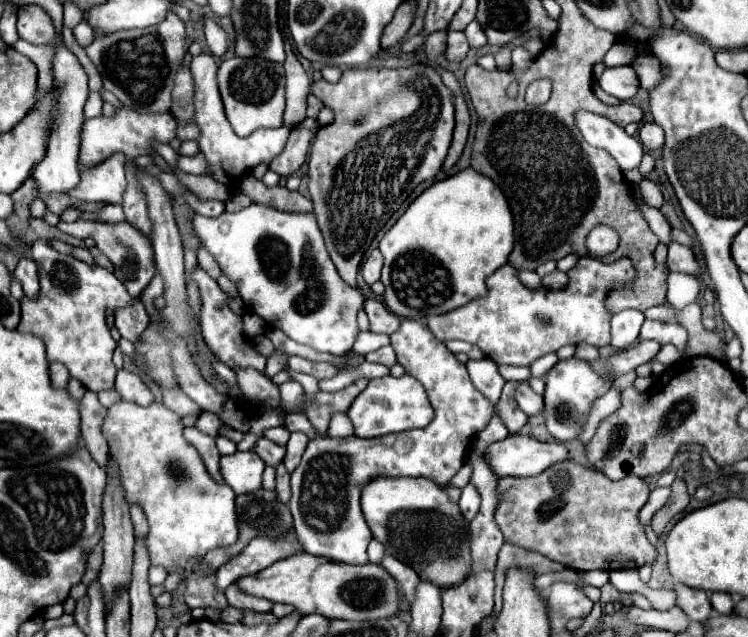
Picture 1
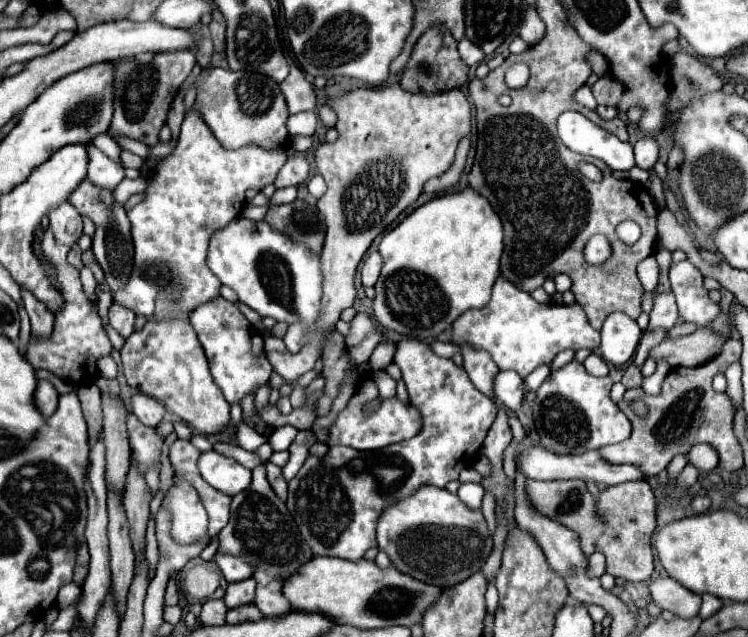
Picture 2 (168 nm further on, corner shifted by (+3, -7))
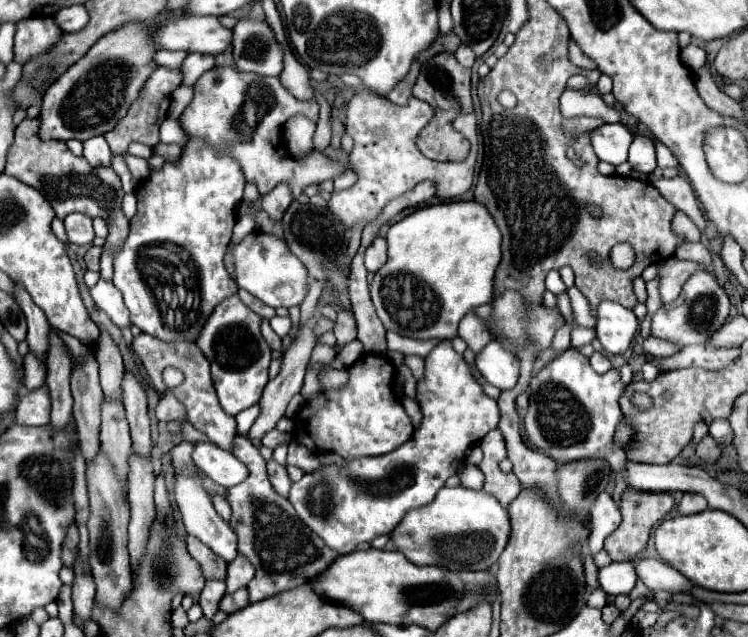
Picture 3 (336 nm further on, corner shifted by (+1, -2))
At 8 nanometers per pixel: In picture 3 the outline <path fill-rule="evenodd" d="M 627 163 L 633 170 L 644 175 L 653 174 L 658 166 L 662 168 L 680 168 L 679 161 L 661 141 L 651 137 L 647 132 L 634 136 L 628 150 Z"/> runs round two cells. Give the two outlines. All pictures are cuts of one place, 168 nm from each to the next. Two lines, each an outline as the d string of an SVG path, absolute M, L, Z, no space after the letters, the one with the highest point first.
M642 132L634 136L628 150L627 163L633 170L644 175L653 174L653 170L658 166L656 160L656 148L652 137L647 132Z
M652 137L653 144L656 148L656 160L658 167L662 168L680 168L679 161L675 159L675 156L669 151L668 147L663 145L661 141Z

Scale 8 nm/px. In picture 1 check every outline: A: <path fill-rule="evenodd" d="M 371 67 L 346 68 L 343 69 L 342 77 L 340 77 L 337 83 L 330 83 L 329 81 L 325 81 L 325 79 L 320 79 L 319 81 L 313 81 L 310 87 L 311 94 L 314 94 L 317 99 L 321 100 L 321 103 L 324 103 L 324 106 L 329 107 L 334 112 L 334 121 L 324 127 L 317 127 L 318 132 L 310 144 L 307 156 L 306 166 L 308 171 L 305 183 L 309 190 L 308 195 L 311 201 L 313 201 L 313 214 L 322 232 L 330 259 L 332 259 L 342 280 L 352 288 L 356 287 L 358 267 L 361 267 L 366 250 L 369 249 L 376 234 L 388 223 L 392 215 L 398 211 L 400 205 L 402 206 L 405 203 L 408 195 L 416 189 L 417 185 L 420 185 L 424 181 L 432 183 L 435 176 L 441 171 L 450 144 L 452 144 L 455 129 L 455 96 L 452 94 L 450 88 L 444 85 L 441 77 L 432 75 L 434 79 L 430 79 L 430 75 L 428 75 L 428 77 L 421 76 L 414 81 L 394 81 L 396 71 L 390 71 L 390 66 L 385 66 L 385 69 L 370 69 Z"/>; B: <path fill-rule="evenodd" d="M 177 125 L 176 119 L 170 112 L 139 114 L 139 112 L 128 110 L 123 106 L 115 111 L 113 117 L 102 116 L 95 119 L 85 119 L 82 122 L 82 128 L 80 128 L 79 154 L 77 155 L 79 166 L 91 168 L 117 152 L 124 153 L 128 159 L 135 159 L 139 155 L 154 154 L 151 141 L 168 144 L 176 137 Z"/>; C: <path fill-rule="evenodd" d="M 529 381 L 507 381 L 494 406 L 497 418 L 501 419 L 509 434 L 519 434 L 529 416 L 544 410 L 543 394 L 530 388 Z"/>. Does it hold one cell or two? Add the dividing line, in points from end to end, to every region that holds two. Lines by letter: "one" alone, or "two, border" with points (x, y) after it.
A: one
B: one
C: two, border (517, 382), (513, 395), (515, 403), (529, 415)

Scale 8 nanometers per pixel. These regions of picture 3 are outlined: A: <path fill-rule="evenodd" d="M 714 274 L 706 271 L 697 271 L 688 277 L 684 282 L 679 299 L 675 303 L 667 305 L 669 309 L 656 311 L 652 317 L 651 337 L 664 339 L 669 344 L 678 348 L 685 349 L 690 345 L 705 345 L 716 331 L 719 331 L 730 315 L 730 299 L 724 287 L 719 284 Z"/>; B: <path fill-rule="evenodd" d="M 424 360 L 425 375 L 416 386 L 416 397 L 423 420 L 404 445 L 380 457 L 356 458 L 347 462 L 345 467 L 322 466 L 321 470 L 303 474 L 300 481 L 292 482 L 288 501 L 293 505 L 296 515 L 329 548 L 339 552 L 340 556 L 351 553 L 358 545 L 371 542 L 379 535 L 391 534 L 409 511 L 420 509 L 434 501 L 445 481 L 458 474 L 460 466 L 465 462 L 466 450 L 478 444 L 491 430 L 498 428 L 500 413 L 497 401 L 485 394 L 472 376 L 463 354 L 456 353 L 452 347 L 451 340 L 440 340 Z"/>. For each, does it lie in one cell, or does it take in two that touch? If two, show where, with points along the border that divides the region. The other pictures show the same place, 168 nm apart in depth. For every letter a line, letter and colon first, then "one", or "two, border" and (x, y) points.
A: one
B: one

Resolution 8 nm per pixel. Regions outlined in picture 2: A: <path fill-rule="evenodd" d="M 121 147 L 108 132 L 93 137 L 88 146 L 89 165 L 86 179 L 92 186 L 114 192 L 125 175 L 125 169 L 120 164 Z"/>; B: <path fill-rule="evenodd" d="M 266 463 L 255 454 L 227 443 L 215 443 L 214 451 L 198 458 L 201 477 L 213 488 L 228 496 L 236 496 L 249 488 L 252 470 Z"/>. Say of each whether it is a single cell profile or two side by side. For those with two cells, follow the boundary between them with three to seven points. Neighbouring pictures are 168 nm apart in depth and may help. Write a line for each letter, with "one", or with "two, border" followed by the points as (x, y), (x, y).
A: two, border (90, 145), (95, 145), (112, 159), (119, 162)
B: two, border (214, 451), (222, 452), (236, 459), (251, 470)

